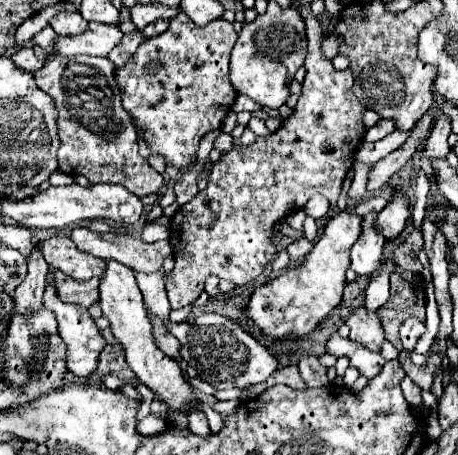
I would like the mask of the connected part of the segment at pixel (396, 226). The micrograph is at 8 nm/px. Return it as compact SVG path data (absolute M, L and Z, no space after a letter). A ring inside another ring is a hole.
M399 189L385 208L378 213L375 226L386 239L390 239L387 241L391 241L400 236L410 216L412 214L410 214L408 192Z

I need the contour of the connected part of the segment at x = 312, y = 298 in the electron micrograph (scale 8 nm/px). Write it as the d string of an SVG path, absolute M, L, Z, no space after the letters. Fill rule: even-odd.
M338 212L336 216L332 216L324 228L320 240L314 244L312 252L306 256L306 260L300 266L296 266L296 268L284 272L282 276L266 282L264 286L256 288L256 292L252 294L248 308L246 308L250 320L254 320L254 324L258 324L272 338L290 338L290 336L302 338L308 332L312 332L318 326L318 322L324 320L330 314L330 310L342 302L342 290L346 286L346 270L350 268L348 252L360 236L360 220L362 218L352 212Z

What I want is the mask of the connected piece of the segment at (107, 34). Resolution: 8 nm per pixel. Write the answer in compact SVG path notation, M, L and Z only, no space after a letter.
M88 22L88 28L80 36L58 36L56 50L62 56L86 54L86 56L108 56L110 50L122 40L122 32L116 26Z

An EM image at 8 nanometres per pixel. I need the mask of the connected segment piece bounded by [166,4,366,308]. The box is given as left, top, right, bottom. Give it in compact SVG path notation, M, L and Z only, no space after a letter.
M308 4L298 8L302 18L306 20L306 36L308 36L308 56L306 56L306 78L302 84L302 96L290 114L282 122L282 126L266 136L256 138L252 146L234 146L230 152L224 152L220 160L212 166L208 188L200 190L188 204L184 204L170 222L170 240L174 246L176 266L172 276L166 282L168 300L172 308L184 308L192 304L204 290L204 278L208 274L216 274L218 278L230 280L238 286L254 280L262 274L266 264L276 258L278 250L272 240L272 228L284 216L300 210L314 194L322 194L336 204L340 196L340 186L354 162L354 150L362 140L366 128L362 126L364 106L352 92L354 76L350 70L336 72L332 62L324 58L320 50L322 28L320 22L310 14Z

